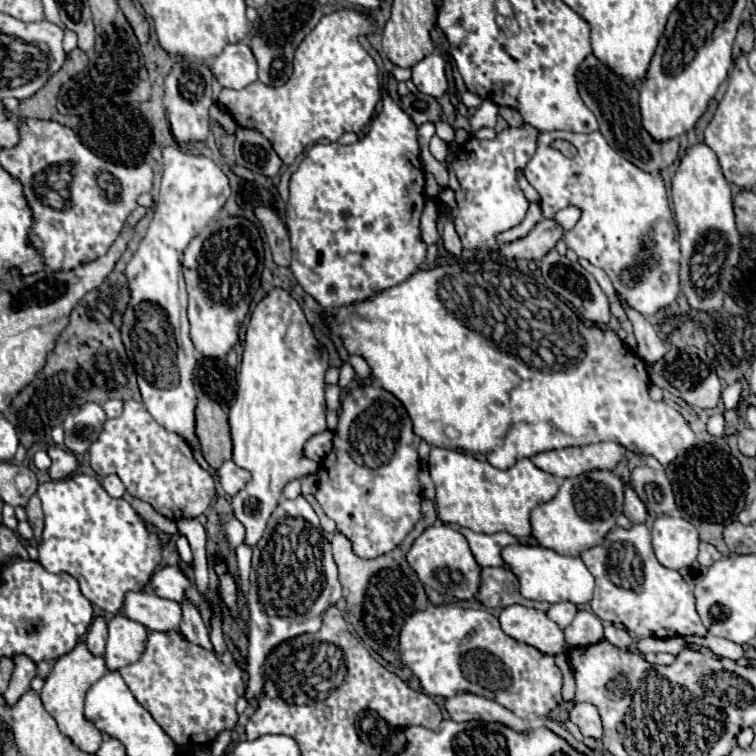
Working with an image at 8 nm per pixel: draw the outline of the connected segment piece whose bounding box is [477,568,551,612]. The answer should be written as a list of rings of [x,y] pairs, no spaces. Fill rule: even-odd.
[[[483,568],[481,590],[477,594],[477,600],[489,608],[497,608],[497,606],[507,608],[511,604],[521,604],[521,606],[531,606],[547,612],[551,606],[549,602],[523,598],[519,592],[517,576],[507,568]]]

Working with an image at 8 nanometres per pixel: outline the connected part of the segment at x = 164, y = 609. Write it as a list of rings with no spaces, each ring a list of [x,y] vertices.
[[[149,592],[127,594],[123,614],[155,632],[179,630],[181,624],[181,604],[175,600],[159,598],[157,594]]]

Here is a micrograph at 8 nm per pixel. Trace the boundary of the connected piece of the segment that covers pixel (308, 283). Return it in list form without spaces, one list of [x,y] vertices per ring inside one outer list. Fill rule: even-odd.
[[[389,96],[383,100],[383,110],[373,118],[367,136],[355,144],[341,146],[331,142],[311,146],[291,176],[291,198],[285,216],[293,248],[291,270],[301,288],[325,310],[337,310],[353,302],[363,302],[415,274],[427,254],[427,246],[419,238],[423,184],[425,172],[419,160],[417,126]]]

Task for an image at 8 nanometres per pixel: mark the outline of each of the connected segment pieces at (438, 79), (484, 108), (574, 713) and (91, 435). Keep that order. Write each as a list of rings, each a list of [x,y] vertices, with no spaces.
[[[429,54],[419,64],[415,64],[413,66],[413,84],[423,94],[429,94],[433,98],[443,96],[447,90],[443,58],[437,54]]]
[[[485,100],[477,112],[471,116],[471,128],[473,132],[481,130],[481,128],[495,128],[497,124],[497,106],[491,102],[491,100]]]
[[[575,704],[569,714],[569,720],[581,730],[581,734],[585,738],[599,740],[603,734],[601,718],[599,718],[599,712],[593,704]]]
[[[87,402],[81,408],[73,408],[63,422],[65,446],[73,454],[87,452],[89,446],[99,438],[105,420],[107,416],[99,404]]]

